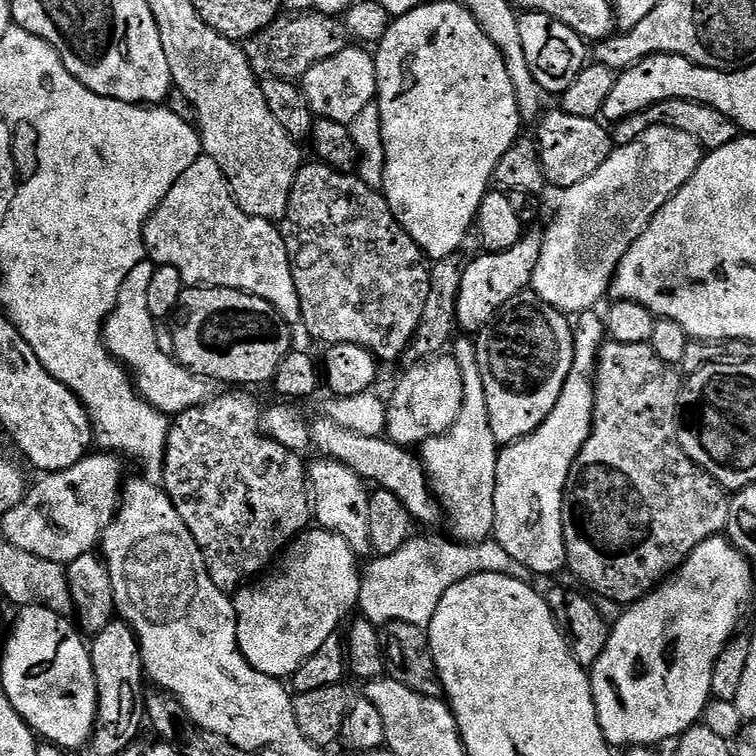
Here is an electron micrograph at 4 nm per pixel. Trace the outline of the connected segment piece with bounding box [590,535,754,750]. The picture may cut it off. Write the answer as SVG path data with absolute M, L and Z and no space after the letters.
M723 535L711 536L706 542L702 542L692 551L687 560L671 573L659 586L652 589L647 596L635 601L631 606L625 607L619 613L618 619L611 625L606 642L606 650L598 658L598 662L590 669L590 679L592 682L592 697L596 707L596 717L600 723L602 734L608 740L613 749L627 750L637 746L660 746L663 740L679 738L688 728L695 725L703 717L704 707L709 700L713 699L711 692L711 674L714 671L714 664L722 650L732 637L737 635L740 619L744 616L744 611L752 604L752 572L753 565L749 564L739 550L732 545Z

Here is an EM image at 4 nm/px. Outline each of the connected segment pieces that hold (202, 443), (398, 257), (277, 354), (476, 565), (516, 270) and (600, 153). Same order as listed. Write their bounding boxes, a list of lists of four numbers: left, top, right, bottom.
[[162,390,314,594],[282,162,430,361],[170,287,294,386],[359,536,530,629],[456,231,544,333],[535,110,614,190]]

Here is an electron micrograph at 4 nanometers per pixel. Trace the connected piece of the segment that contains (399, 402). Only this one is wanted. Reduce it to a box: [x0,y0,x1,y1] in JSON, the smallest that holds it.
[384,354,464,450]

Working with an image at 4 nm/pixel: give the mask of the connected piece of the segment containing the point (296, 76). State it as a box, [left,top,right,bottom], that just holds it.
[243,10,350,82]

